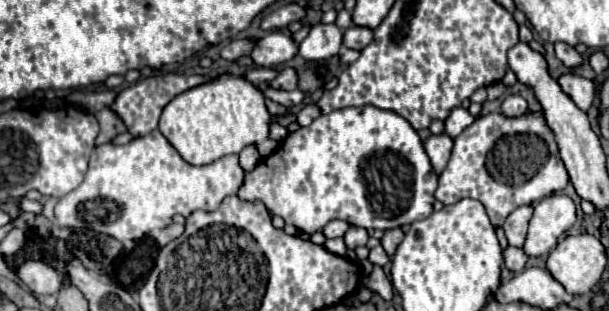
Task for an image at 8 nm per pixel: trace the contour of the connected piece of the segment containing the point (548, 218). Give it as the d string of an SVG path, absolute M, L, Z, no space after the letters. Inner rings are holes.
M552 194L534 204L534 214L528 224L528 236L522 250L528 256L548 254L558 238L576 222L574 202L564 194Z

